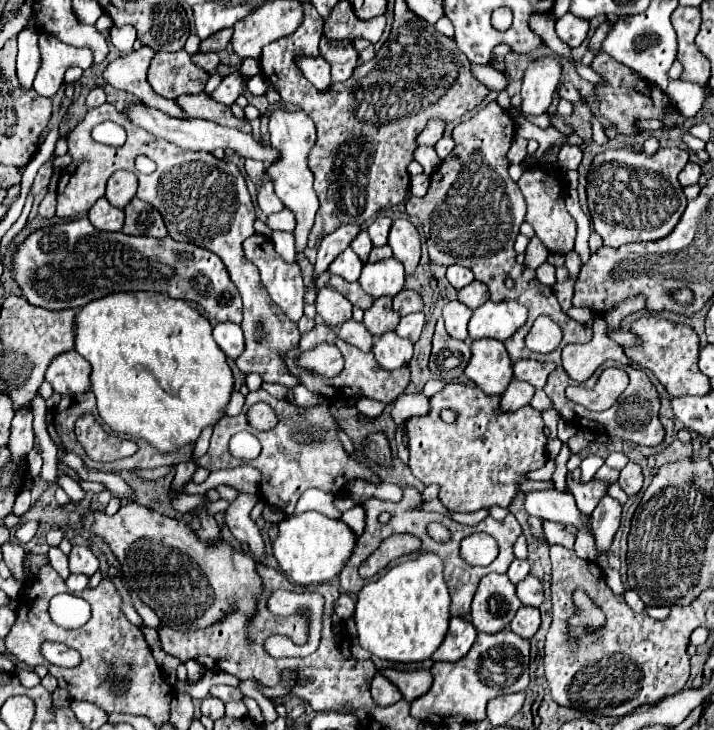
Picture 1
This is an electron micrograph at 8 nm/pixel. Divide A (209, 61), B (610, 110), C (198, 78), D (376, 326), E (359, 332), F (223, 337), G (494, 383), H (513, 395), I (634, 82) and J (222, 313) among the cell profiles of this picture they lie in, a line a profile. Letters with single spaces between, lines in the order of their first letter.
A
B I
C
D
E
F
G
H
J

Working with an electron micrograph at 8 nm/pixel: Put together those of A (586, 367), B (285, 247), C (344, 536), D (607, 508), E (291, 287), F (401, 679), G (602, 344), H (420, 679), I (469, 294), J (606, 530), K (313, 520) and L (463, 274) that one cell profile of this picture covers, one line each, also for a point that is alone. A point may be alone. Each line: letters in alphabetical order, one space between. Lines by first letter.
A G
B
C K
D J
E
F H
I
L

